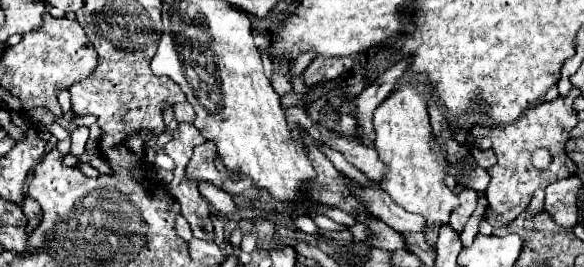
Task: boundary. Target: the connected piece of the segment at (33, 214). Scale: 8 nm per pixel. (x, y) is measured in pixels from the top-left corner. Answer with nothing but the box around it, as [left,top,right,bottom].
[21,196,41,232]

